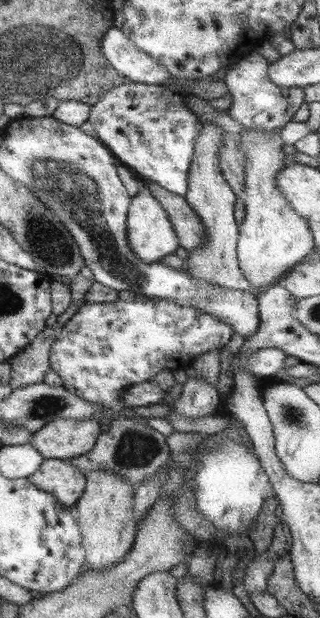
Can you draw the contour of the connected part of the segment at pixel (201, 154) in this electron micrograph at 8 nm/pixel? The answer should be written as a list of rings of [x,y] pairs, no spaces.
[[[201,121],[201,133],[195,139],[195,155],[191,161],[188,172],[188,191],[184,199],[189,203],[192,211],[205,227],[205,240],[196,249],[188,251],[185,268],[189,275],[197,281],[219,285],[225,289],[239,289],[251,291],[253,285],[245,277],[245,273],[239,267],[237,256],[237,243],[240,233],[240,224],[234,217],[237,196],[227,184],[219,170],[219,157],[217,150],[221,148],[221,134],[225,134],[222,127],[213,122]]]

